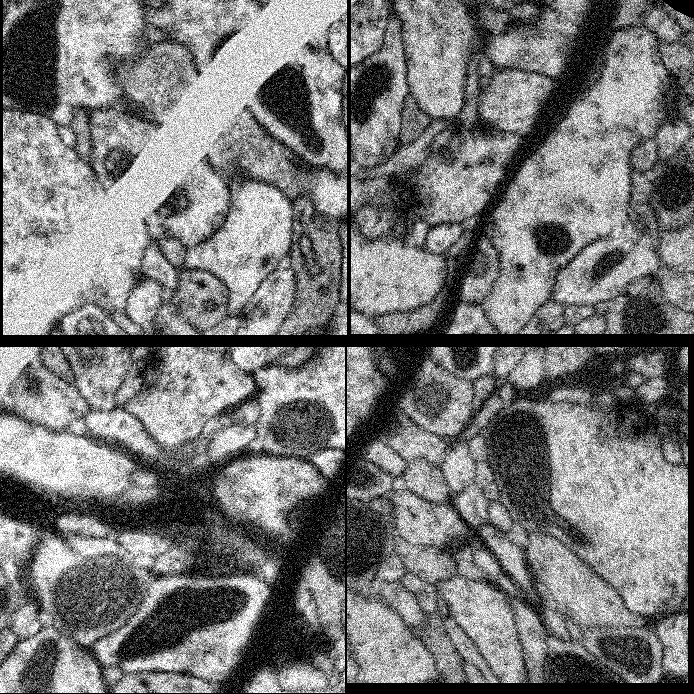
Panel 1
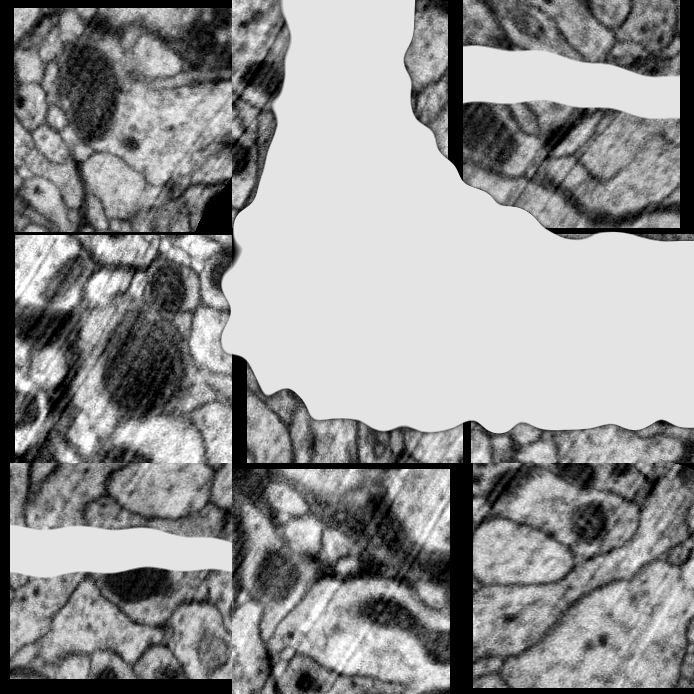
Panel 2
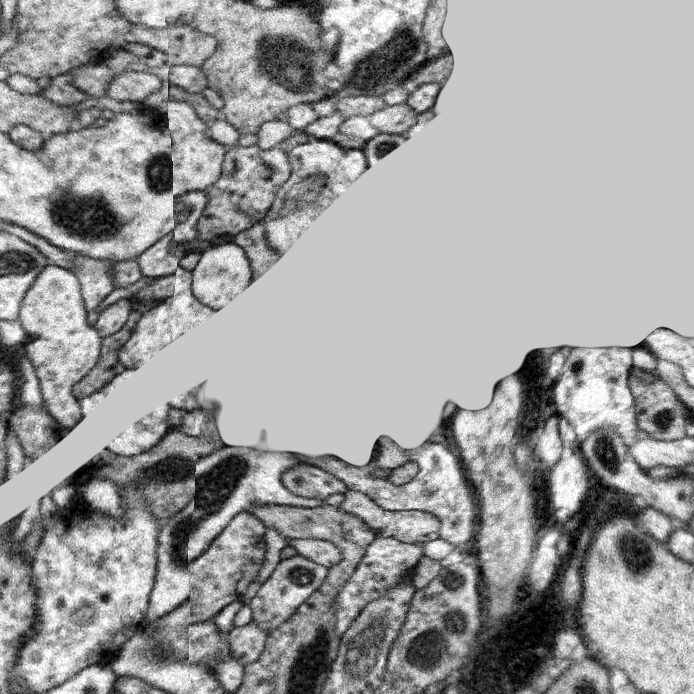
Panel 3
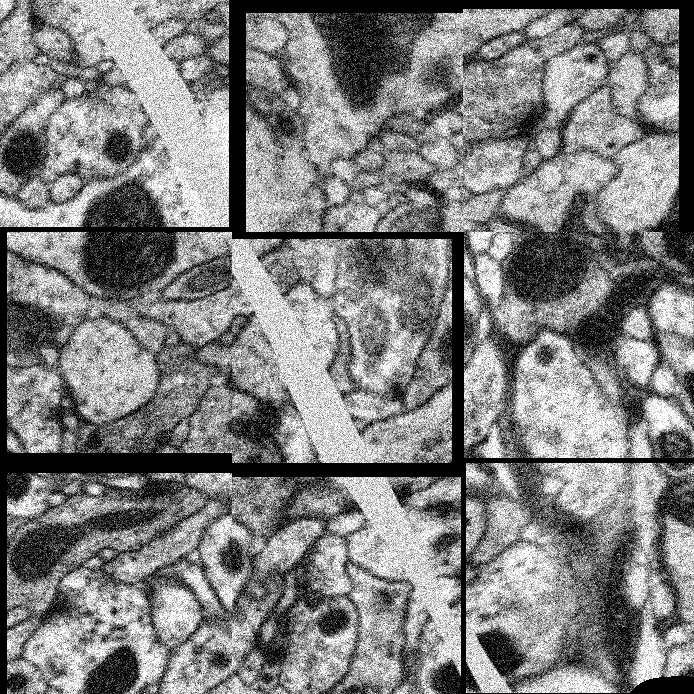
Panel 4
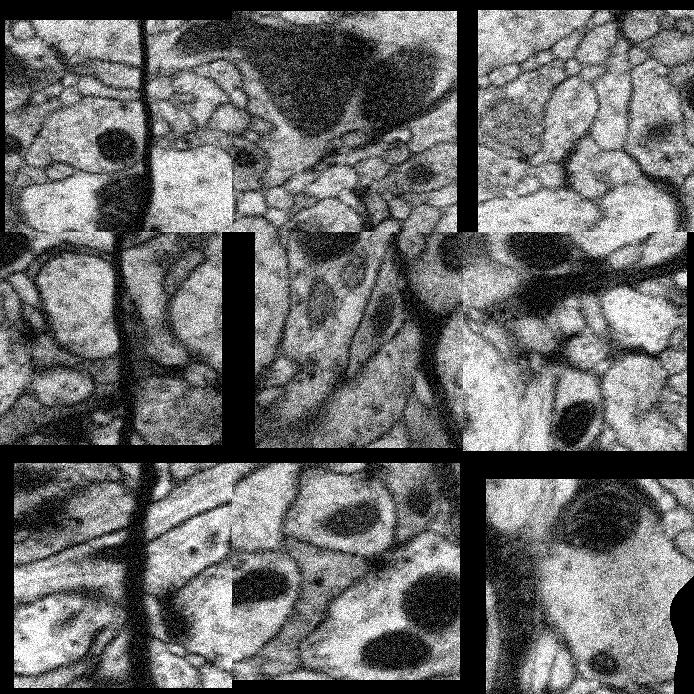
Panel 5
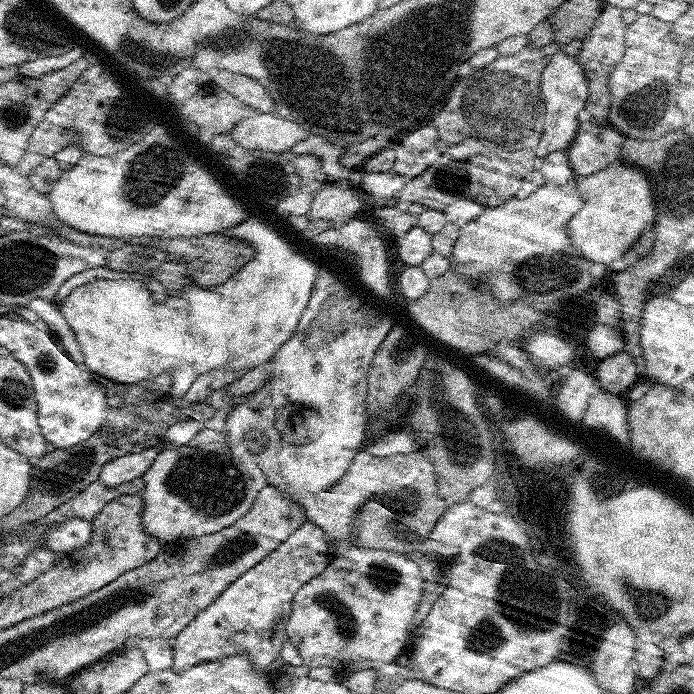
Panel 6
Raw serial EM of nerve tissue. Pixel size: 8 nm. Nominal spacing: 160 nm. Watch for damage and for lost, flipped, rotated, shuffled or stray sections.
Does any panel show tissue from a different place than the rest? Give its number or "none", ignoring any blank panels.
none

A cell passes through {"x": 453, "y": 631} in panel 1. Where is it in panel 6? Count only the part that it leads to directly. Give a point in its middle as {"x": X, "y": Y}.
{"x": 596, "y": 147}

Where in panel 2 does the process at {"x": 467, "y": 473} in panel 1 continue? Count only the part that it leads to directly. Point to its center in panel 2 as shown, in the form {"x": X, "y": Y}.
{"x": 28, "y": 68}

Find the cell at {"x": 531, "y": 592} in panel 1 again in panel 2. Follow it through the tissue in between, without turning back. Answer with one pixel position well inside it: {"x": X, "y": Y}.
{"x": 46, "y": 140}

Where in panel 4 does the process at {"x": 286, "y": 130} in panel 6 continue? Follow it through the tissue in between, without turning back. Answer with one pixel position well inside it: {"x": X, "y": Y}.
{"x": 259, "y": 69}

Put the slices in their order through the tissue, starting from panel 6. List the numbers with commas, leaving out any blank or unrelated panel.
6, 5, 4, 3, 2, 1

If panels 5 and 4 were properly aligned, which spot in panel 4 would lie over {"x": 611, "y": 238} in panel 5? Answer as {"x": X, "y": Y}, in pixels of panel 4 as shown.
{"x": 628, "y": 228}

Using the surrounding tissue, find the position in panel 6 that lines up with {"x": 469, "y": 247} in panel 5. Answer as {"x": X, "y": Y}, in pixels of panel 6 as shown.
{"x": 504, "y": 281}

